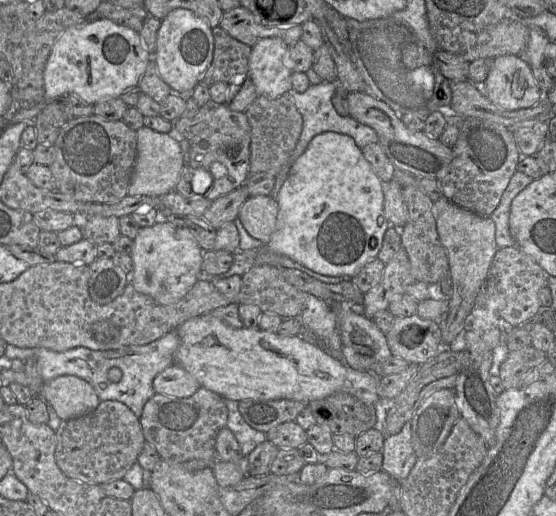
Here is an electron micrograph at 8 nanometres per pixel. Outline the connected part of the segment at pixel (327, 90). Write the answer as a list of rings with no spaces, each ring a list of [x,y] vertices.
[[[336,79],[331,82],[322,82],[317,85],[310,85],[304,93],[299,93],[290,89],[282,96],[289,99],[297,108],[302,116],[302,131],[295,149],[291,155],[293,162],[307,149],[310,141],[318,134],[323,132],[337,132],[351,136],[357,146],[363,149],[367,144],[378,141],[378,135],[370,126],[364,125],[350,116],[343,117],[339,115],[332,104],[332,97],[337,91],[339,81]]]

